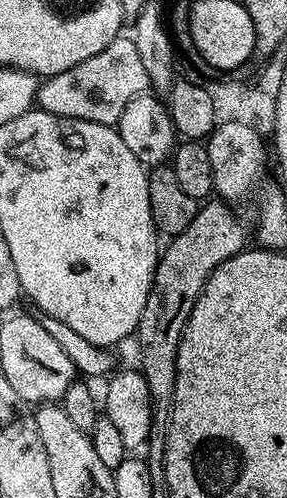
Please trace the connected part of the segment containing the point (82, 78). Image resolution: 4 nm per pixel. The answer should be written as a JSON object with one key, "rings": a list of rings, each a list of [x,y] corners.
{"rings":[[[119,36],[107,44],[99,56],[91,56],[91,60],[83,60],[83,64],[75,64],[75,68],[67,68],[67,72],[59,72],[44,79],[37,88],[36,105],[60,118],[87,120],[116,127],[119,116],[123,116],[123,108],[127,108],[135,96],[149,89],[147,71],[143,69],[139,48],[135,48],[132,37]]]}

